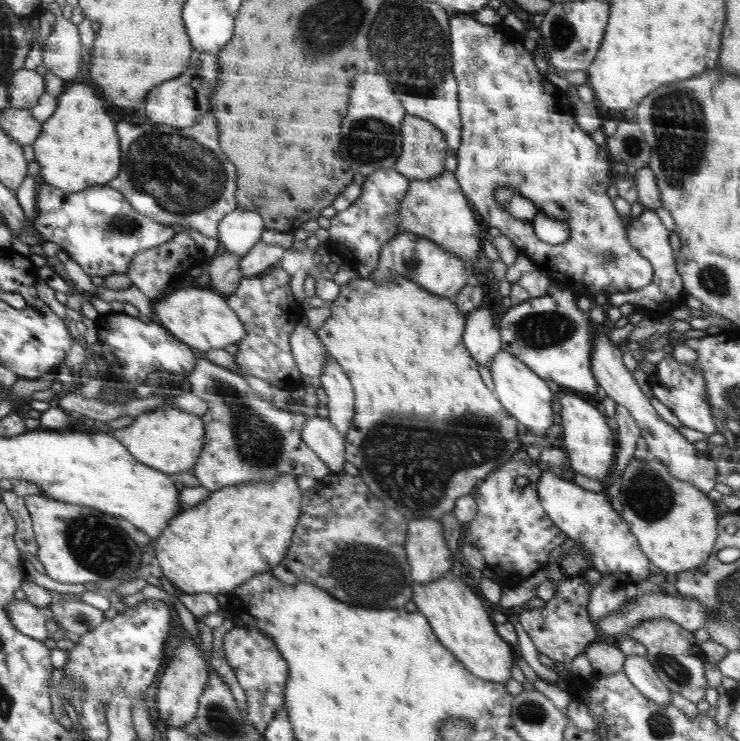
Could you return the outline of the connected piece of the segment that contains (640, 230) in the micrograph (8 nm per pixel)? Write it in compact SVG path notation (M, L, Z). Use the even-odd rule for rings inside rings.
M646 208L639 214L639 217L632 219L632 216L628 216L627 220L629 221L627 234L629 242L653 263L656 276L644 289L631 291L630 294L608 295L607 306L640 311L644 313L646 317L661 319L676 308L670 306L670 304L674 304L674 302L680 298L682 290L685 289L682 288L683 279L680 274L678 274L676 265L674 264L674 248L668 244L668 230L666 230L664 224L660 222L660 218L658 218L654 212L650 212L650 209Z

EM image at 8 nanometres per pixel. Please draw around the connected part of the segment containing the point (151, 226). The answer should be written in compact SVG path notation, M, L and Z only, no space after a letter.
M45 182L36 201L39 214L35 226L39 232L51 243L62 246L90 277L124 274L137 253L168 242L175 235L171 225L140 214L121 191L109 184L73 192Z

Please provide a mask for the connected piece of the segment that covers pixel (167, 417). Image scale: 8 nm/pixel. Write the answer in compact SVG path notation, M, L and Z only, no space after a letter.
M168 404L152 412L135 416L128 426L112 429L110 433L125 445L126 450L134 455L138 462L167 475L188 471L188 468L196 465L206 441L206 426L202 417L177 410Z

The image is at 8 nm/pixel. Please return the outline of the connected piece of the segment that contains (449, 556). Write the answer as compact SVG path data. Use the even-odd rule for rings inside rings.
M436 519L410 521L405 550L413 567L414 583L434 582L453 569L454 554L445 539L445 526Z

